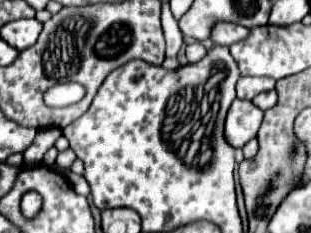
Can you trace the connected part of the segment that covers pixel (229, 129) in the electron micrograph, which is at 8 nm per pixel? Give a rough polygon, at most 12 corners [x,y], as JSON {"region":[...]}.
{"region":[[234,99],[224,129],[232,147],[256,137],[264,111]]}

